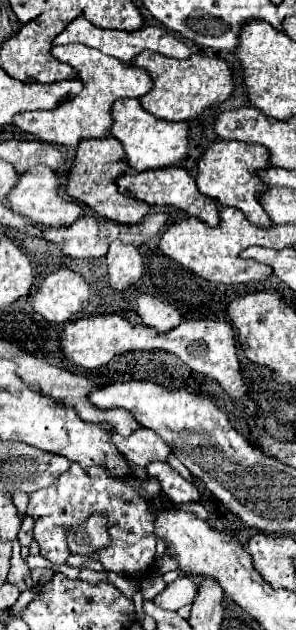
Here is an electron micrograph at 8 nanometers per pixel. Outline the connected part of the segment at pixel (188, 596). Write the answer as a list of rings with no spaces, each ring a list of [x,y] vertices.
[[[178,577],[176,581],[168,583],[162,593],[158,593],[153,599],[156,607],[178,611],[184,605],[190,605],[196,597],[196,583],[190,577]]]

